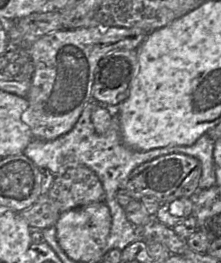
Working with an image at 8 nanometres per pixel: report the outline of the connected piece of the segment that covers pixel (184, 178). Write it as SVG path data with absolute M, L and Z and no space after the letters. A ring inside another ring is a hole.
M172 153L139 165L121 183L120 189L125 190L133 199L153 196L161 202L171 202L180 197L192 197L199 190L201 174L202 166L198 159Z

